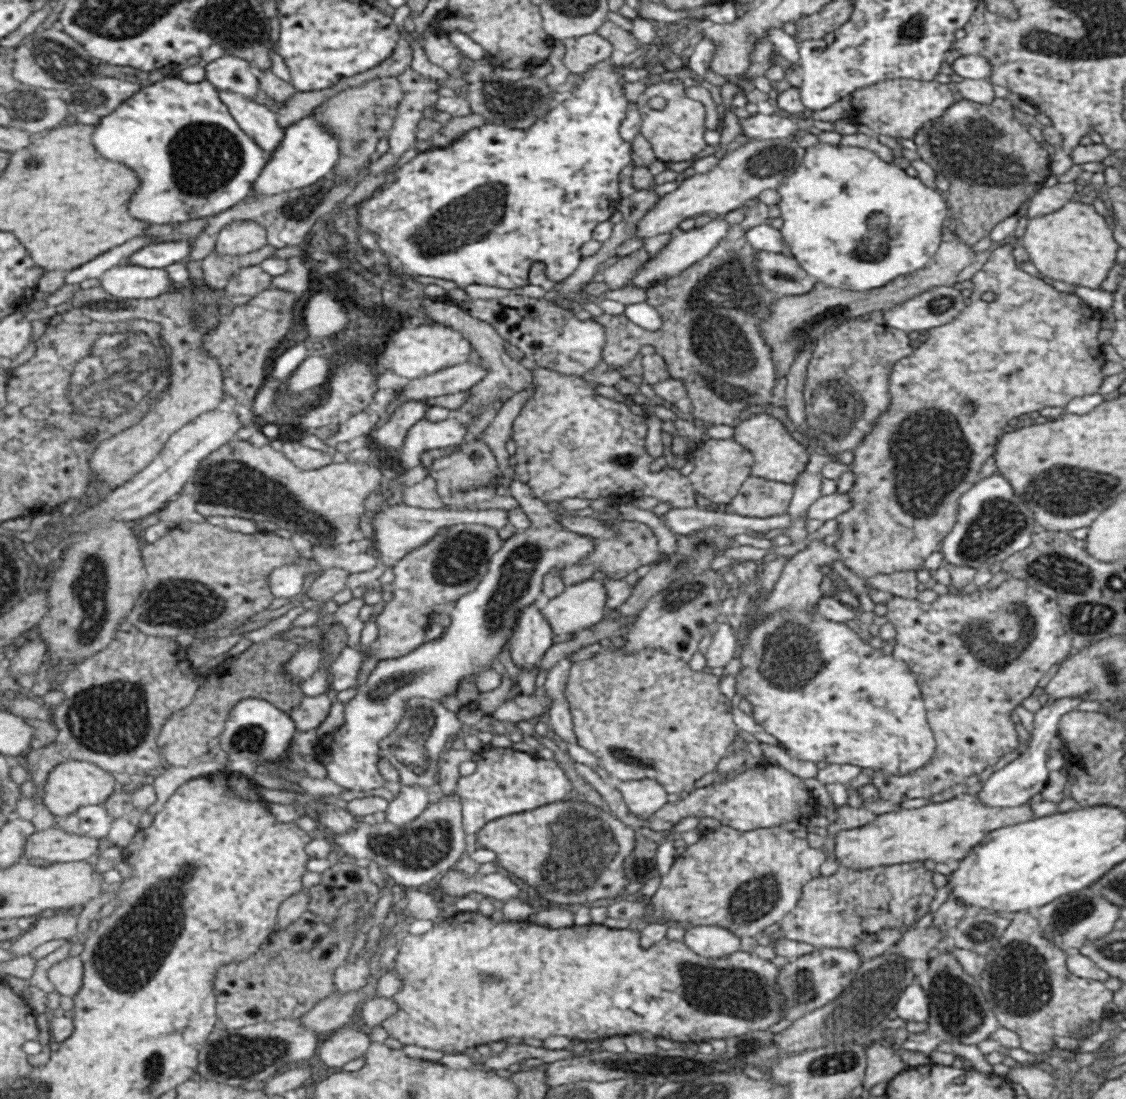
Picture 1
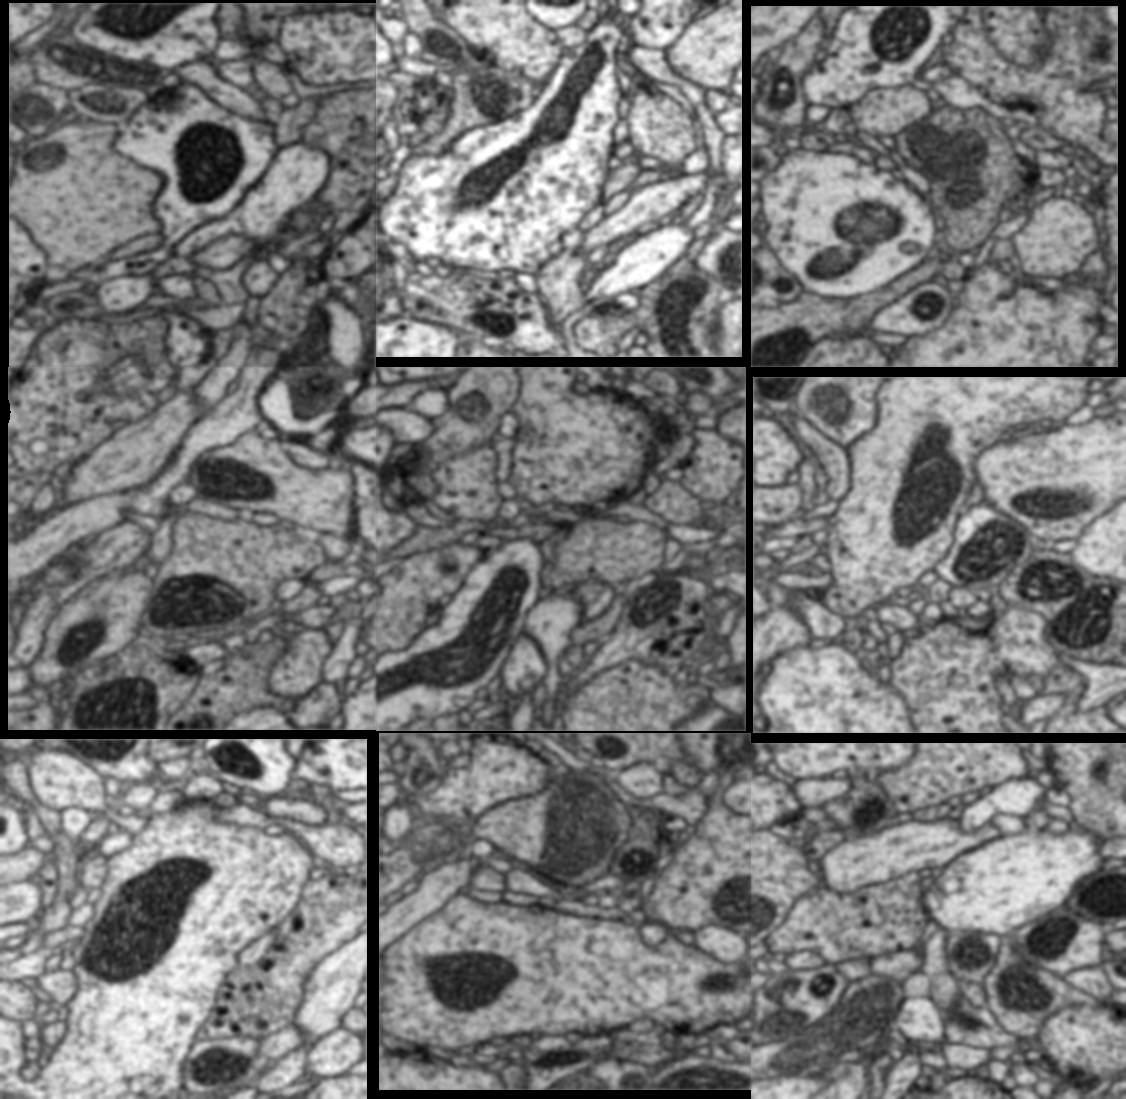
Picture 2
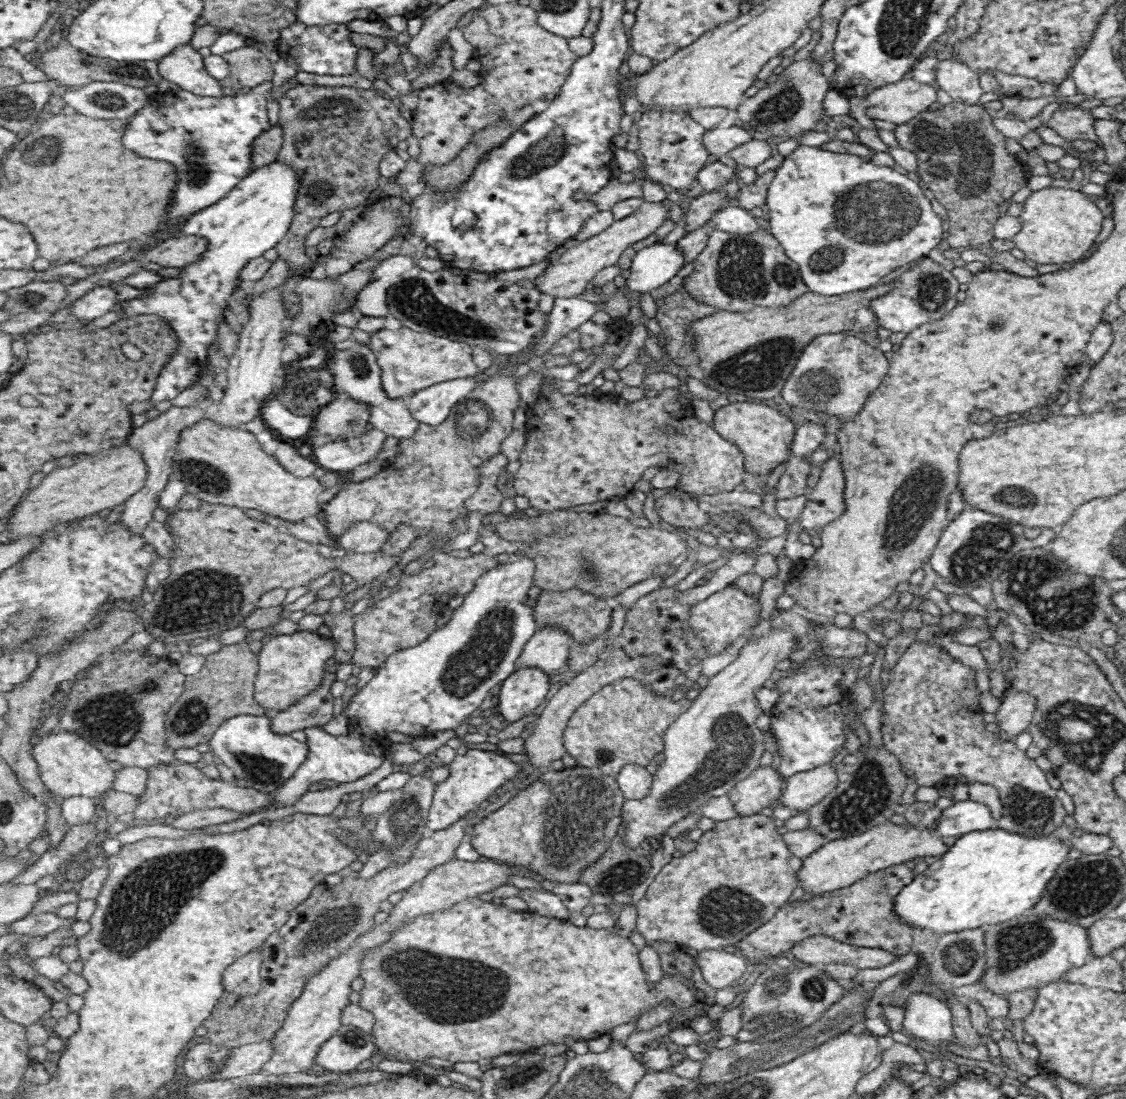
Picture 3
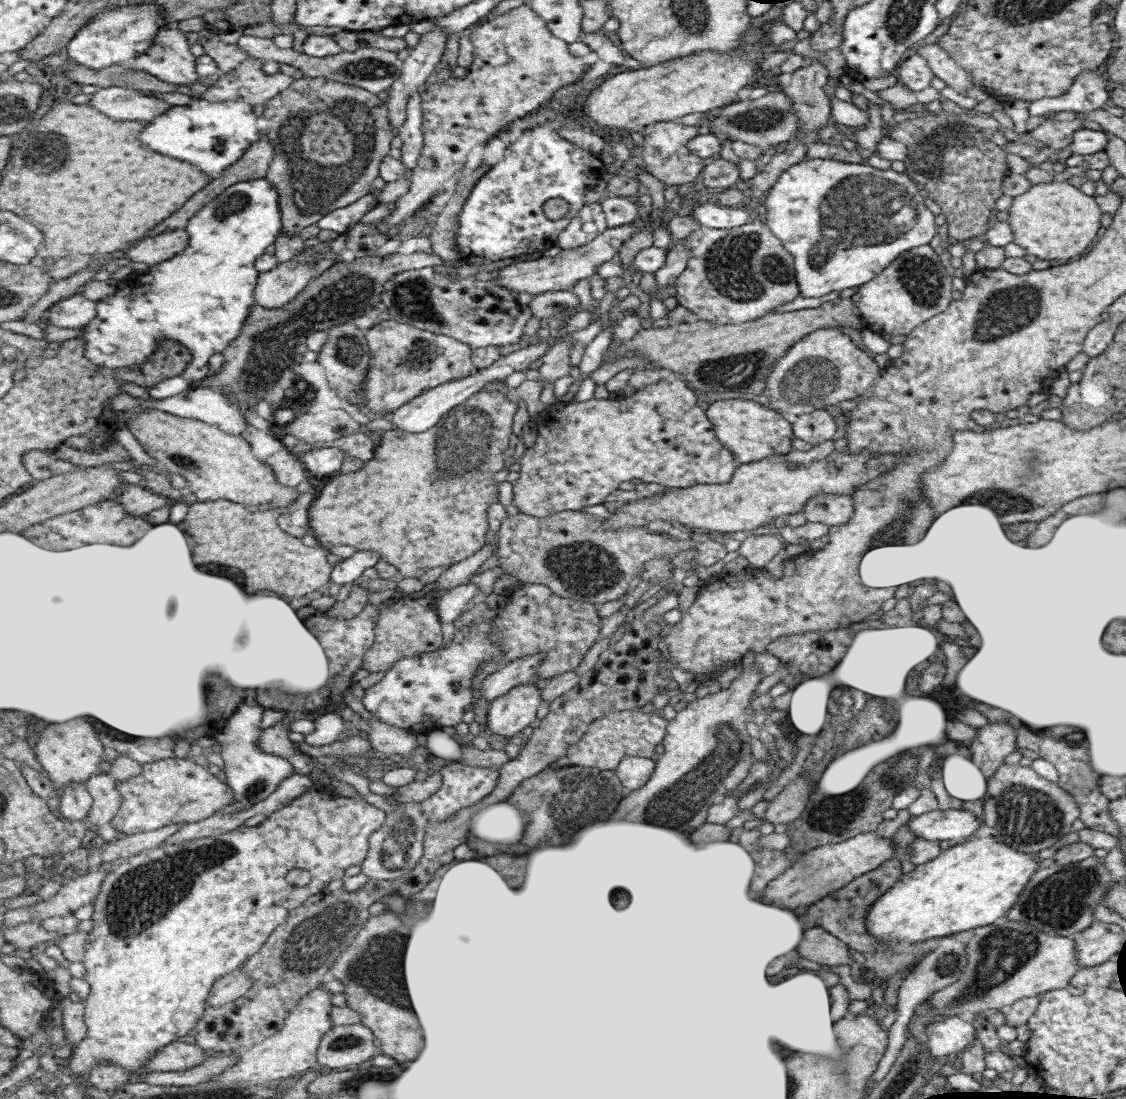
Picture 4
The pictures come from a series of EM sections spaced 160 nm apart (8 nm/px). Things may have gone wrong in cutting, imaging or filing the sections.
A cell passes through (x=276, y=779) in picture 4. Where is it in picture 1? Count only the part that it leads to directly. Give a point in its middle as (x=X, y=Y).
(x=258, y=732)

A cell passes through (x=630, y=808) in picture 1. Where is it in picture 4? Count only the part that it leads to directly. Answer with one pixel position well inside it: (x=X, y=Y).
(x=634, y=773)

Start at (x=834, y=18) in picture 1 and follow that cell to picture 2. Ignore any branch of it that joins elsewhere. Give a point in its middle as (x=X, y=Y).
(x=782, y=102)

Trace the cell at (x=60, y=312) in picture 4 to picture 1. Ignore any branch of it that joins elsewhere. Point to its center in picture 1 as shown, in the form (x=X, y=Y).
(x=128, y=282)

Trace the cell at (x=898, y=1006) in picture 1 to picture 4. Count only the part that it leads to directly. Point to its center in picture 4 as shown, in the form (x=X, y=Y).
(x=946, y=1036)

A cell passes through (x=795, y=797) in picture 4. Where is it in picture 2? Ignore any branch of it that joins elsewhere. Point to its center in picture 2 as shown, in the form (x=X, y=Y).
(x=815, y=792)

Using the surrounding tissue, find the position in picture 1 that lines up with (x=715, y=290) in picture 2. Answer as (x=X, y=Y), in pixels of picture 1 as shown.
(x=724, y=299)

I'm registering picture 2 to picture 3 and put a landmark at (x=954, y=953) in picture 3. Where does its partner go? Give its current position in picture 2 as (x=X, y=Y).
(x=954, y=963)

